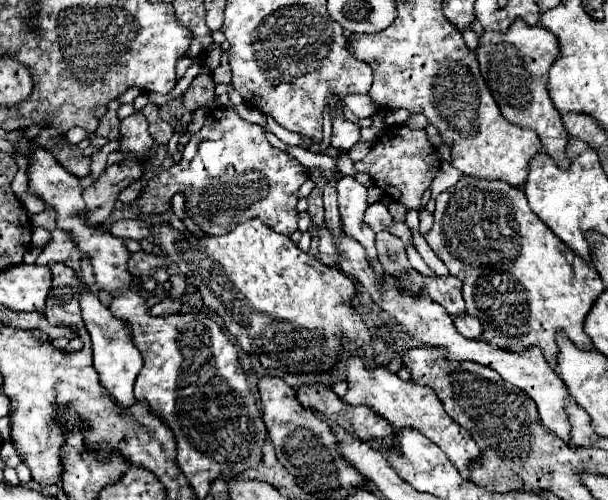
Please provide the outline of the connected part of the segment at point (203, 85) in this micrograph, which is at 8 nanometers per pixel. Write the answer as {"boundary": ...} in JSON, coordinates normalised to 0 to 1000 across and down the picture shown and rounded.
{"boundary":[[[326,148],[326,152],[316,160],[313,176],[309,176],[309,180],[303,184],[303,192],[299,192],[303,216],[313,220],[313,224],[319,224],[319,220],[326,220],[326,216],[345,212],[345,208],[352,204],[352,196],[355,196],[352,172],[355,172],[355,168],[352,168],[349,152],[342,152],[342,148]]]}

